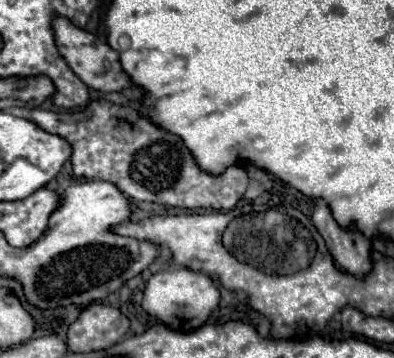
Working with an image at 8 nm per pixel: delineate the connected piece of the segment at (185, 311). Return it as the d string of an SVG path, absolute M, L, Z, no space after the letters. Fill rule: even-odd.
M176 268L176 270L162 270L150 276L144 290L142 308L148 314L156 316L158 320L166 322L170 328L188 332L188 330L196 330L208 320L210 312L218 306L218 300L220 300L220 292L214 280L206 272L194 272L190 268Z

